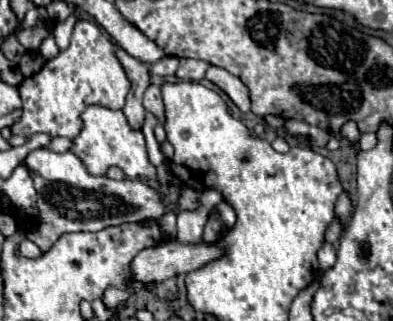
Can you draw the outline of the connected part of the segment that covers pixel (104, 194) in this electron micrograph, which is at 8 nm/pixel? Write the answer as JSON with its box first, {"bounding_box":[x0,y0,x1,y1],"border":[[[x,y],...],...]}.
{"bounding_box":[24,150,168,252],"border":[[[34,150],[28,154],[24,164],[30,168],[38,190],[38,210],[42,222],[38,222],[26,236],[38,244],[42,252],[60,238],[64,232],[98,232],[108,226],[126,222],[140,222],[148,218],[160,218],[168,206],[160,200],[158,192],[140,180],[112,180],[108,176],[92,176],[82,160],[74,152],[52,152]]]}

